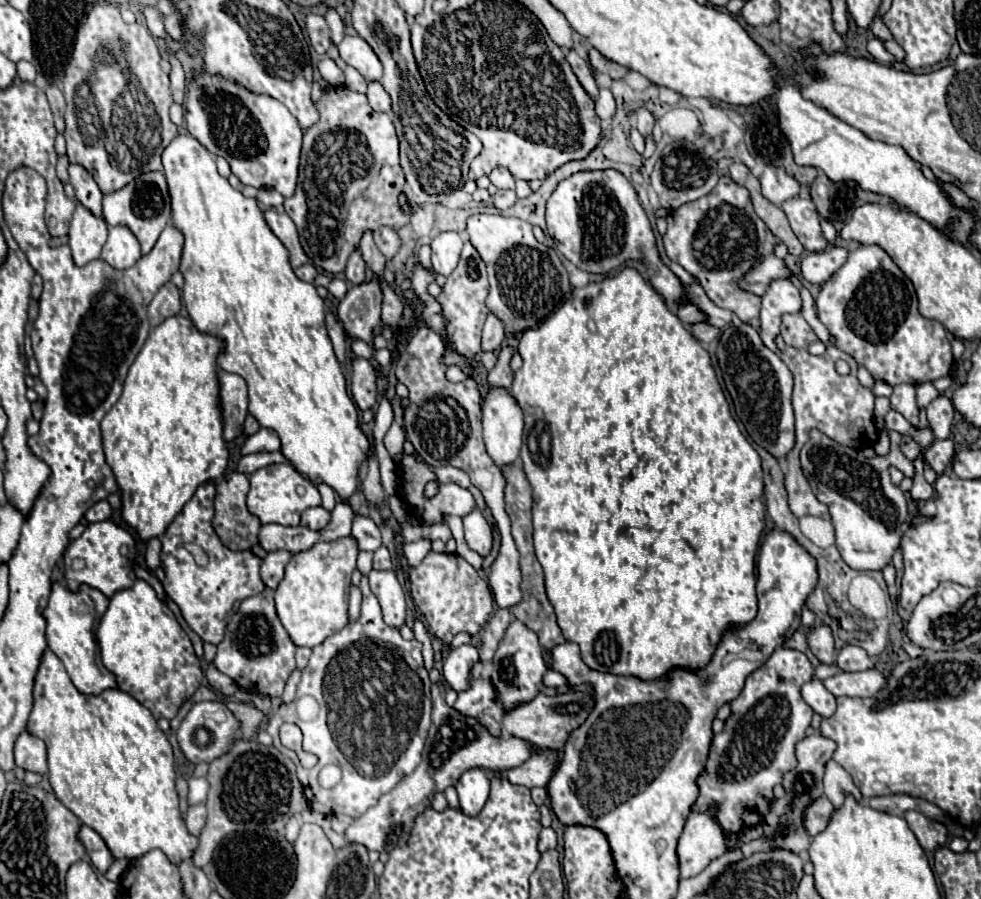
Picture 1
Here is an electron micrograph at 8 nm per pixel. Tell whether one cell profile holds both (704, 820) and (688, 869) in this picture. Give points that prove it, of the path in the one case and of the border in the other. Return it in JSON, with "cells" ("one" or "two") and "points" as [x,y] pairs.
{"cells":"one","points":[[692,865]]}

